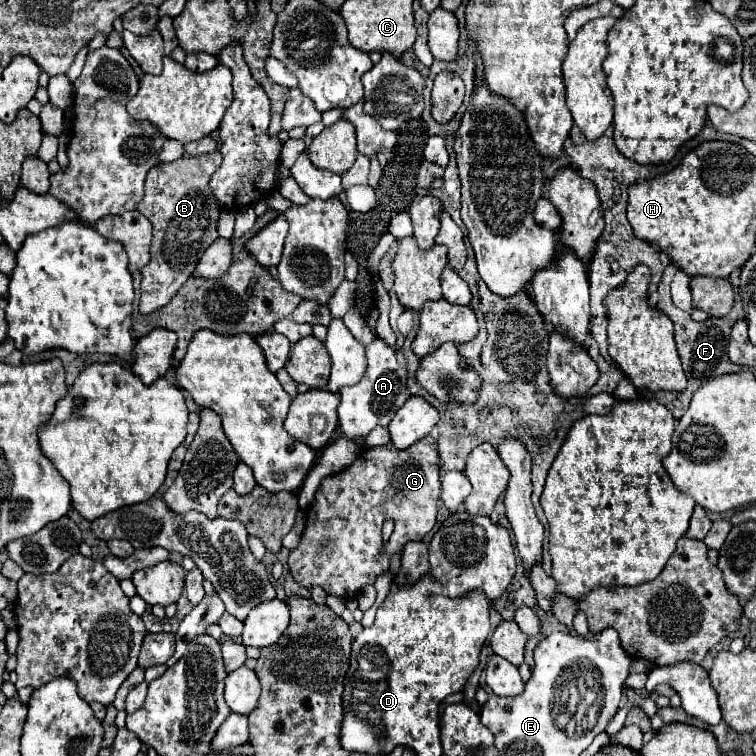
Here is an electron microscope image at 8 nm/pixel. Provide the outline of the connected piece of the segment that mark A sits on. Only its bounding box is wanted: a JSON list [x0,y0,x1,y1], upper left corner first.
[338,338,410,442]

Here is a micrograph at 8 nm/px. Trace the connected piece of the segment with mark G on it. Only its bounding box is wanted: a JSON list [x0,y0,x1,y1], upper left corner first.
[288,436,438,600]

